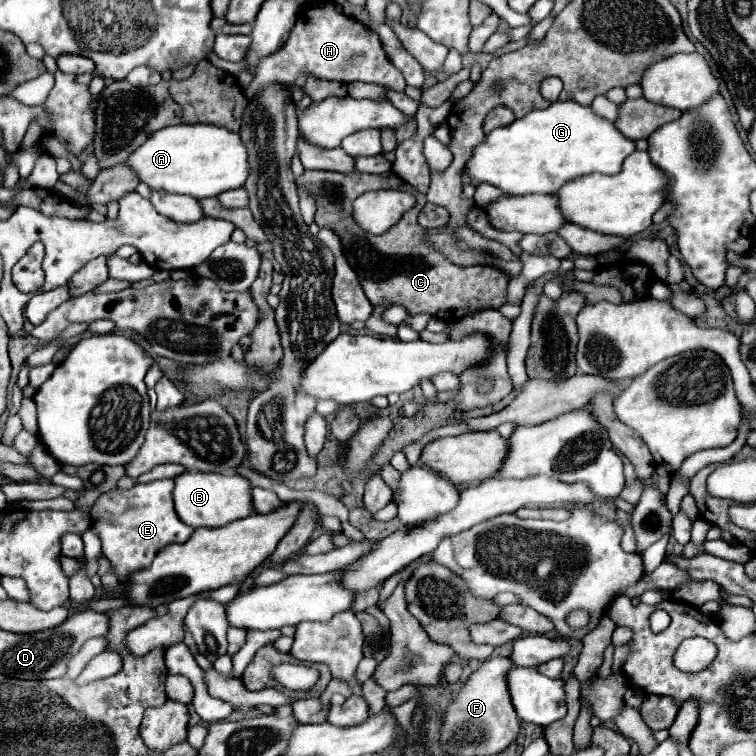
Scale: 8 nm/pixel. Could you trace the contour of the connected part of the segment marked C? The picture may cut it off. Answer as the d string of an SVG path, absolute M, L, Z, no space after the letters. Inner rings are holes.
M304 170L302 176L296 178L296 186L308 190L316 202L316 224L334 228L338 238L342 240L342 250L346 254L348 264L360 278L366 298L374 306L404 306L408 314L430 314L444 322L458 322L468 314L474 314L484 308L500 308L506 302L506 286L508 278L490 266L454 266L440 252L424 242L424 228L418 224L418 214L426 204L426 194L414 190L408 182L398 178L394 172L386 174L362 174L356 172L352 176L338 172L318 172ZM380 188L398 188L412 192L418 204L404 212L404 216L394 224L386 234L374 236L362 230L352 218L352 202L368 192Z

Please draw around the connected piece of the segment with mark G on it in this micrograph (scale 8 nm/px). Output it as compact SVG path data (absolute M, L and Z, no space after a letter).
M554 102L544 110L532 110L528 116L514 120L508 126L496 128L486 134L486 138L474 146L464 174L472 184L492 184L500 188L504 194L554 194L558 188L576 176L584 176L590 172L600 174L616 174L622 168L622 160L634 152L634 142L624 138L612 122L596 116L588 106L580 106L578 102Z

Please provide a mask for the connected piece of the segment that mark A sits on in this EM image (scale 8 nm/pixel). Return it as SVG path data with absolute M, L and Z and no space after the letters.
M178 124L154 132L124 162L140 182L156 192L190 194L198 200L240 188L248 176L246 146L236 132L212 124Z

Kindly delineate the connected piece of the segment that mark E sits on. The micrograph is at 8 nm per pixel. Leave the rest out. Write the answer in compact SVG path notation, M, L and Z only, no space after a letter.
M154 480L148 484L136 484L130 490L112 490L102 494L92 510L92 528L102 540L102 552L116 570L116 576L126 582L132 572L152 564L156 552L172 542L186 542L194 528L184 524L172 502L174 480Z

